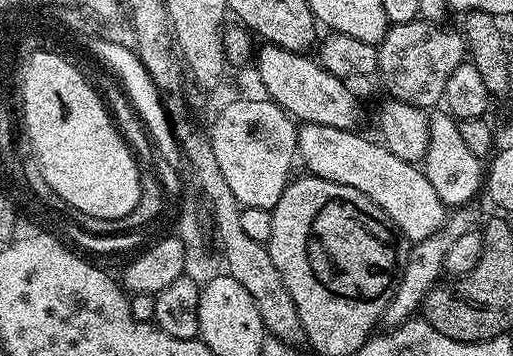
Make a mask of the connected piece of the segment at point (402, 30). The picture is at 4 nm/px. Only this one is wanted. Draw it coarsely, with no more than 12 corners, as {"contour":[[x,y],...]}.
{"contour":[[391,25],[377,79],[431,109],[467,43],[445,25]]}

